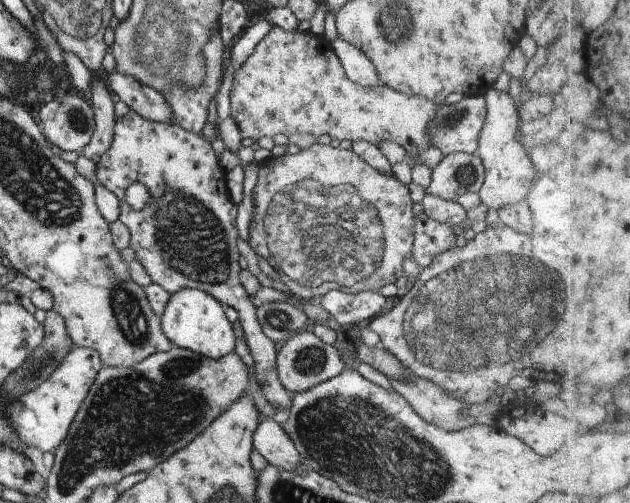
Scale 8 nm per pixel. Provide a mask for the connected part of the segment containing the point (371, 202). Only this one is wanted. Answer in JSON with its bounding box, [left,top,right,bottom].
[248,140,413,300]

